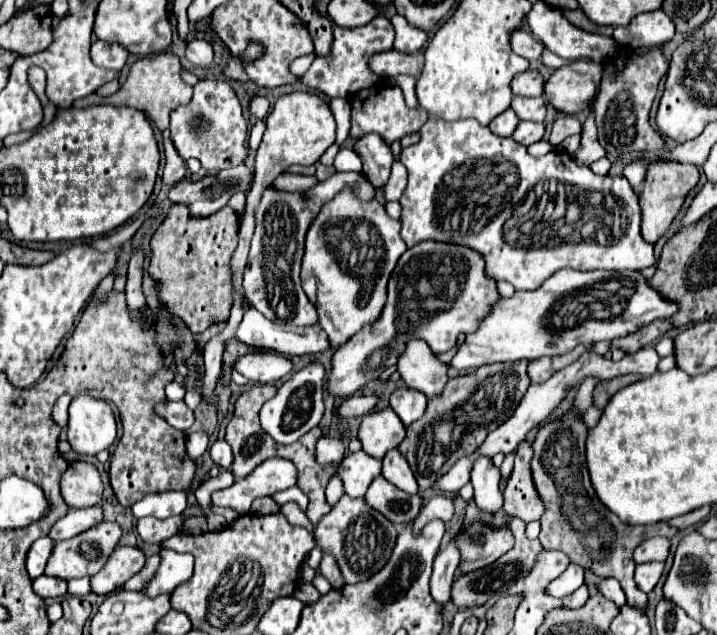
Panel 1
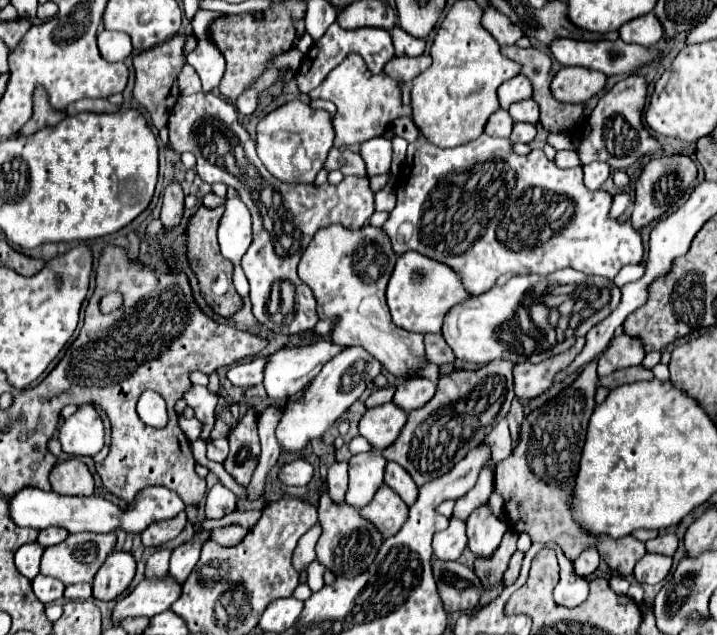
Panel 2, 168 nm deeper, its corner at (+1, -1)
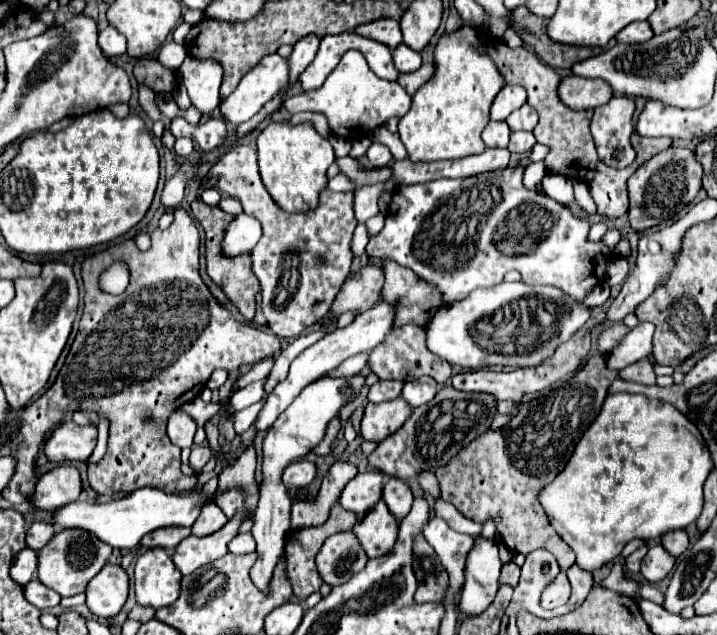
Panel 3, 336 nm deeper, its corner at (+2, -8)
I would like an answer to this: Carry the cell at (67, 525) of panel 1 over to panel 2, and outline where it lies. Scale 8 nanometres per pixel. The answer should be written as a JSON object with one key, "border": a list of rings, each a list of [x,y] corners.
{"border":[[[49,527],[49,529],[43,529],[43,531],[39,533],[37,541],[39,541],[43,547],[51,547],[51,545],[55,545],[55,543],[65,541],[65,539],[67,539],[67,535],[69,535],[69,531],[67,531],[67,529]]]}

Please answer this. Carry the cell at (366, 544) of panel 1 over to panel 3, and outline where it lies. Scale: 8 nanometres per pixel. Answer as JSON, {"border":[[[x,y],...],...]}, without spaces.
{"border":[[[342,532],[330,536],[316,556],[318,574],[330,586],[348,582],[366,566],[366,554],[358,546],[358,540],[352,532]]]}

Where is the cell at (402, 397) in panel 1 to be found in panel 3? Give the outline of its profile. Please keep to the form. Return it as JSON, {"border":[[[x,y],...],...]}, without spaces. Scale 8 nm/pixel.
{"border":[[[422,376],[418,380],[412,380],[412,382],[406,382],[404,388],[402,388],[402,398],[412,406],[422,406],[426,402],[430,402],[436,394],[436,380],[430,378],[430,376]]]}

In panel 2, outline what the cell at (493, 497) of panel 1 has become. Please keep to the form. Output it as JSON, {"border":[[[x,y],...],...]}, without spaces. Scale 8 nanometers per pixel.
{"border":[[[487,503],[479,505],[467,519],[469,549],[475,557],[489,557],[501,543],[507,525],[503,525],[491,511]]]}

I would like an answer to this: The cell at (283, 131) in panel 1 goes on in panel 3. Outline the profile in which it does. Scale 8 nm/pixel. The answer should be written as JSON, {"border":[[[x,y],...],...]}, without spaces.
{"border":[[[270,124],[258,134],[260,178],[274,202],[290,214],[308,212],[318,206],[318,196],[328,186],[326,170],[336,160],[334,150],[310,124]]]}

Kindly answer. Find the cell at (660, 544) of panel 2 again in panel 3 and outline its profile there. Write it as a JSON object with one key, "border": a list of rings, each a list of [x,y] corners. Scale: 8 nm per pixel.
{"border":[[[672,530],[672,532],[664,534],[660,538],[660,542],[672,556],[680,556],[688,548],[688,534],[686,534],[686,530]]]}

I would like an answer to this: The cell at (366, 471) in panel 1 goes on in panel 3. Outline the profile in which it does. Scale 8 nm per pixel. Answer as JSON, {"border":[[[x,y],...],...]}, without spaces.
{"border":[[[376,470],[354,476],[346,484],[346,488],[342,490],[340,504],[346,510],[356,512],[362,518],[380,500],[380,496],[382,496],[382,480],[384,480],[384,476],[380,472],[376,472]]]}

